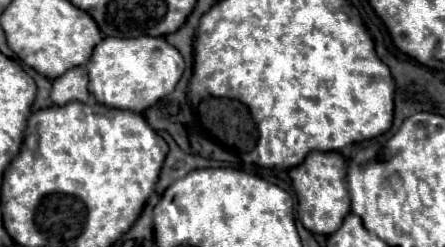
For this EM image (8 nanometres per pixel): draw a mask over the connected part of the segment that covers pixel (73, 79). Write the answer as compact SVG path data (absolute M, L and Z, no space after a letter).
M83 66L73 68L71 72L65 72L61 78L53 82L51 100L55 104L67 104L67 102L91 102L91 94L87 90L87 70Z

